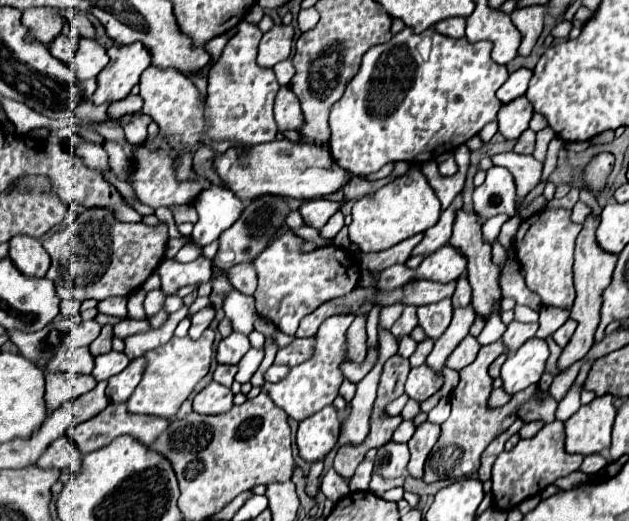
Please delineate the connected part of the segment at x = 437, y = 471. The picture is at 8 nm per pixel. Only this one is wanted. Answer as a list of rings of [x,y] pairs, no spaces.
[[[497,340],[495,344],[483,346],[477,354],[477,358],[465,366],[459,376],[459,384],[453,388],[453,392],[449,394],[449,402],[451,402],[451,416],[441,424],[441,436],[437,440],[437,444],[433,446],[427,462],[425,462],[425,476],[423,480],[427,484],[437,482],[437,480],[449,480],[449,478],[465,478],[471,476],[479,470],[479,458],[483,454],[483,450],[499,436],[503,434],[513,422],[515,422],[515,412],[517,408],[537,390],[537,386],[531,386],[527,390],[523,390],[521,394],[515,394],[509,404],[505,404],[503,408],[487,408],[487,398],[491,394],[491,376],[487,372],[491,360],[495,360],[499,354],[503,354],[503,342]]]

